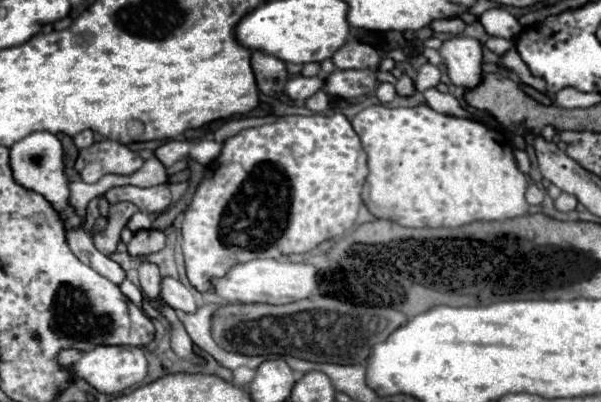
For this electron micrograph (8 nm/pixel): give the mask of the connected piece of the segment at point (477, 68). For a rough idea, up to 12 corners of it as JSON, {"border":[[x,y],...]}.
{"border":[[445,40],[439,54],[455,86],[481,82],[481,42]]}

